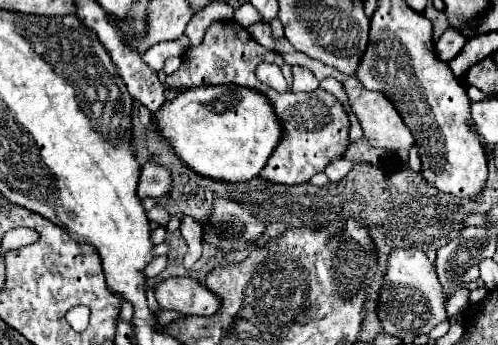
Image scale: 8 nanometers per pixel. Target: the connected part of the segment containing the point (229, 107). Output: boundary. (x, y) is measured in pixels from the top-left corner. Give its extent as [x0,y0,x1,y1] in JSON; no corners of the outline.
[153,85,285,181]

